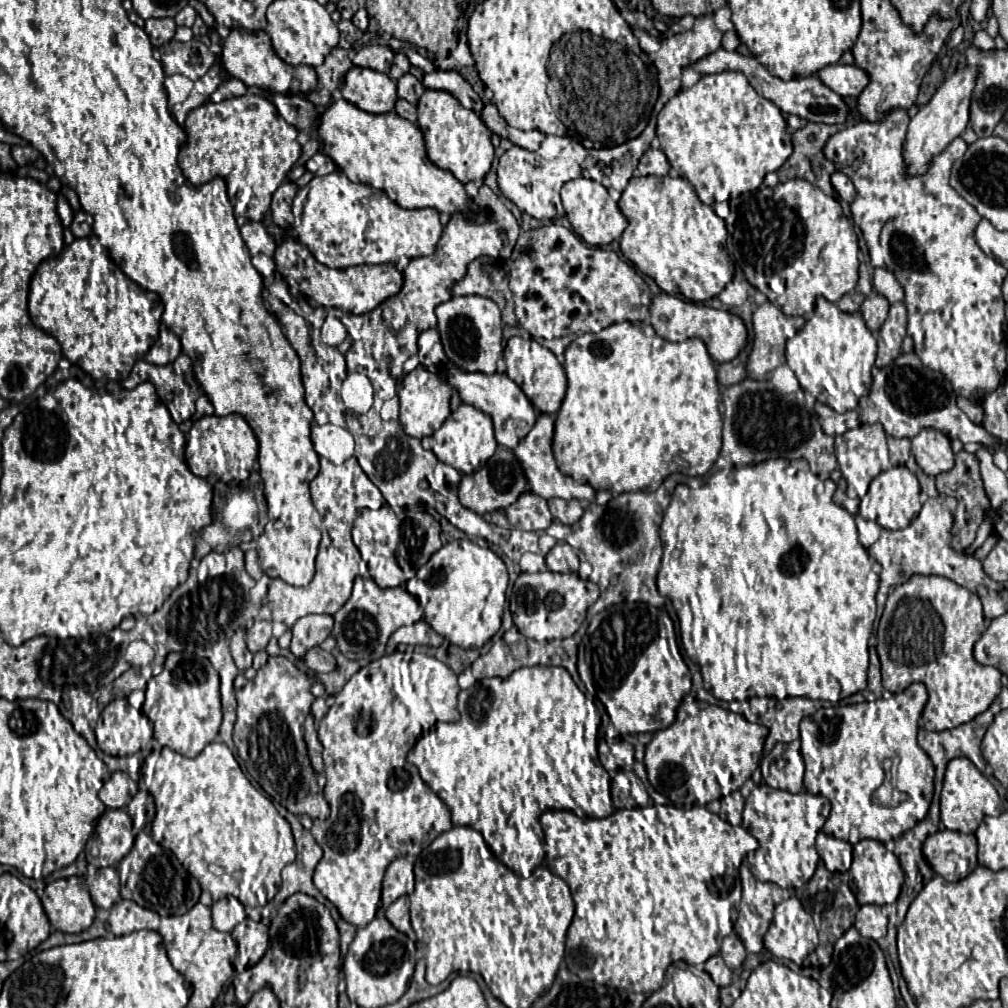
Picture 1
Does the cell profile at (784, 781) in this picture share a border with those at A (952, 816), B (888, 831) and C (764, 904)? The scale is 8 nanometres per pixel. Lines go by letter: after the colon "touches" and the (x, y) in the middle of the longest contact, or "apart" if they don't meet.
A: apart
B: touches (803, 768)
C: apart

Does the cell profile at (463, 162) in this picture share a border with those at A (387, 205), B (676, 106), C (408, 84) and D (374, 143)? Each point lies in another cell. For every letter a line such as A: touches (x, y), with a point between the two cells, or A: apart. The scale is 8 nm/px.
A: apart
B: apart
C: touches (419, 96)
D: touches (430, 159)

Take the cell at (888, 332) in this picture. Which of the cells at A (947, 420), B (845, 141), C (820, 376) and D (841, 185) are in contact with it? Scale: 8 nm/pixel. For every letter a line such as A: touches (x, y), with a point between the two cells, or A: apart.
A: touches (888, 363)
B: touches (906, 317)
C: touches (876, 349)
D: apart

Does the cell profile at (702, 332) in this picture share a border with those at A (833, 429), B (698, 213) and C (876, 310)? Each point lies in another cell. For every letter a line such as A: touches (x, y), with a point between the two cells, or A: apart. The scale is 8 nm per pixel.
A: apart
B: touches (683, 297)
C: apart

